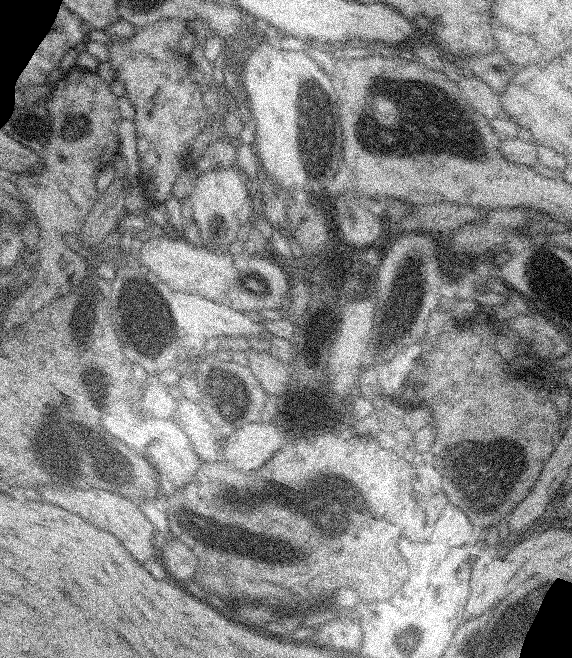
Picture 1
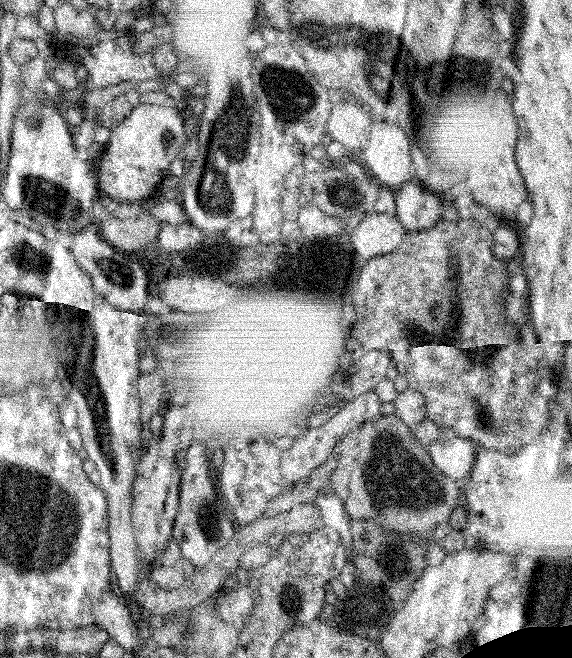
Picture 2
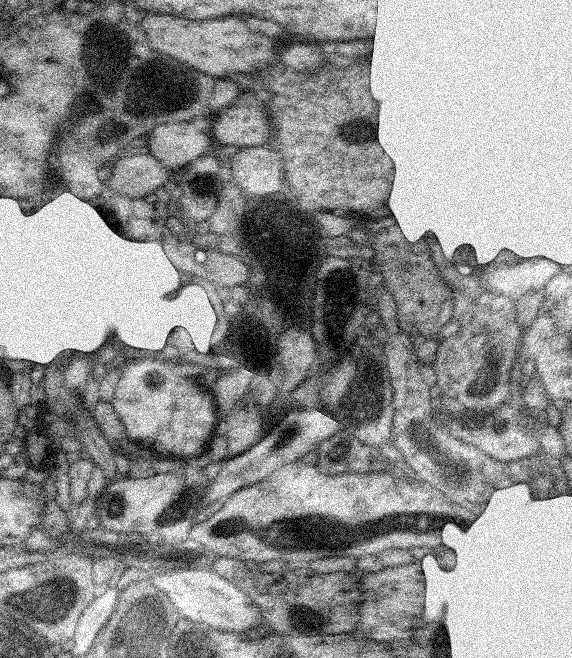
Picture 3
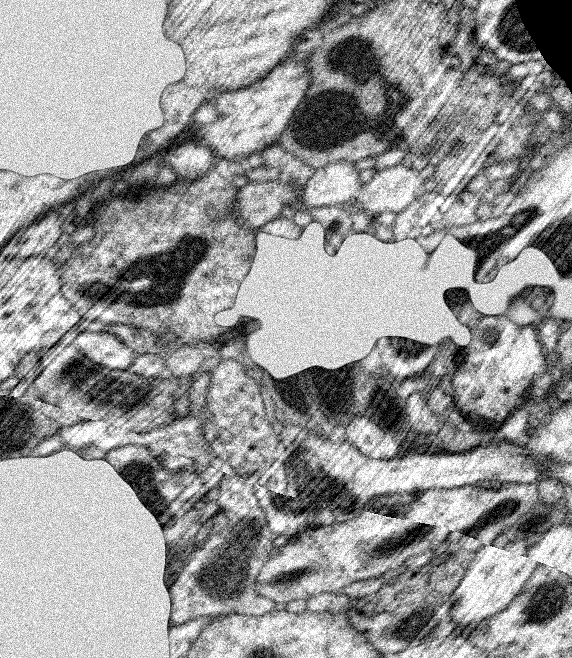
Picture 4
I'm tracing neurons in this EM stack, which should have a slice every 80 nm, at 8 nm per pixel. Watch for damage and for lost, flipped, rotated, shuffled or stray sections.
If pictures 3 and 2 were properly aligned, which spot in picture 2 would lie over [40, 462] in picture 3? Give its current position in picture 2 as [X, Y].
[72, 36]

